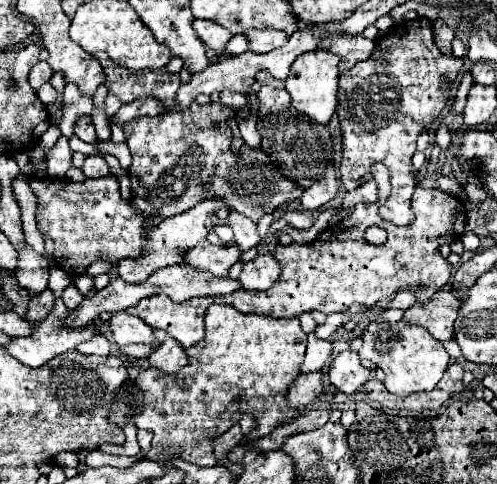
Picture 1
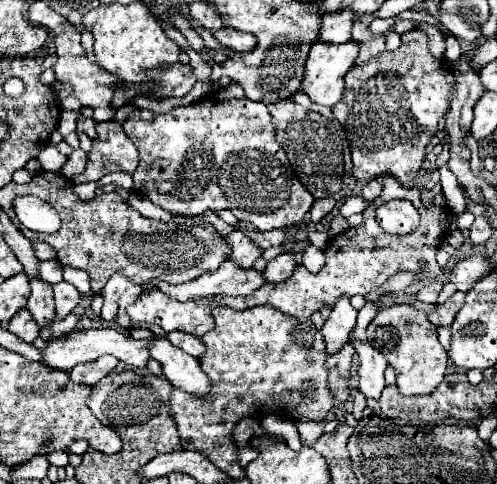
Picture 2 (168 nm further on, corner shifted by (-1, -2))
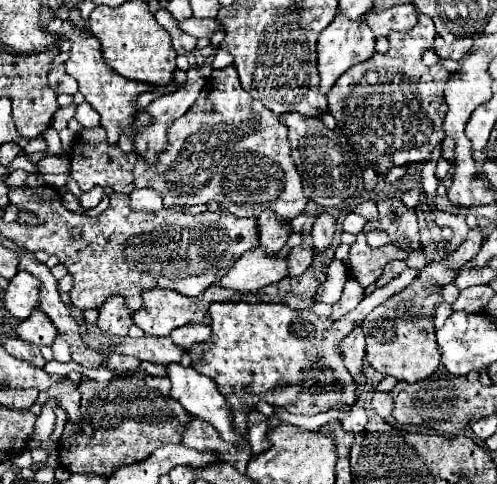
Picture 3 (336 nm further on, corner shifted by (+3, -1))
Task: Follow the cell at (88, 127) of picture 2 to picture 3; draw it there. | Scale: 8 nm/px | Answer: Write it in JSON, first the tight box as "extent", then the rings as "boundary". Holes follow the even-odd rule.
{"extent":[75,102,99,128],"boundary":[[[83,102],[83,104],[79,104],[77,106],[77,114],[75,114],[75,118],[81,122],[81,126],[85,126],[85,128],[95,128],[95,126],[99,126],[99,114],[93,110],[93,106],[89,106],[87,102]]]}

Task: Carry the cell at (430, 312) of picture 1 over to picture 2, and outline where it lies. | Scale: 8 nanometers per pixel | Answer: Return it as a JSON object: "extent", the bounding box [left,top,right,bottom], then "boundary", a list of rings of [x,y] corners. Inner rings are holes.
{"extent":[427,293,465,327],"boundary":[[[455,293],[453,297],[449,297],[443,305],[437,305],[435,311],[431,311],[427,317],[435,327],[451,327],[461,303],[465,301],[465,293]]]}

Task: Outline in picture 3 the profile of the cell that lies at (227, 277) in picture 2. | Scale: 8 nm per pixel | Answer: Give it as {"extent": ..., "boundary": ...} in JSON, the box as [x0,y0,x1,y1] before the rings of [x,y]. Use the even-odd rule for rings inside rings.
{"extent":[217,248,287,292],"boundary":[[[255,248],[251,252],[245,252],[217,284],[233,288],[237,292],[257,292],[273,282],[281,282],[285,276],[287,258],[267,256],[265,250]]]}

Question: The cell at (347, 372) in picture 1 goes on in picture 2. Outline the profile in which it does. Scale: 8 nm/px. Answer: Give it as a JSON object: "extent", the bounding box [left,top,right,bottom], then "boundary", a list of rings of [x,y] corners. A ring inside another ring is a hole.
{"extent":[351,389,367,419],"boundary":[[[351,389],[351,399],[353,399],[353,415],[357,417],[357,419],[361,419],[361,411],[365,409],[365,401],[367,401],[367,397],[359,391],[359,389]]]}

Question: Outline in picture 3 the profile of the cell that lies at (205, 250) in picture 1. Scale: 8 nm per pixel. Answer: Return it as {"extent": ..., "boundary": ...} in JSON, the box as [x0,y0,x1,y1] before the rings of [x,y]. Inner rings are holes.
{"extent":[259,210,291,254],"boundary":[[[265,210],[259,216],[259,246],[263,246],[267,254],[279,252],[289,236],[291,222],[277,222],[277,214],[273,214],[273,210]]]}

